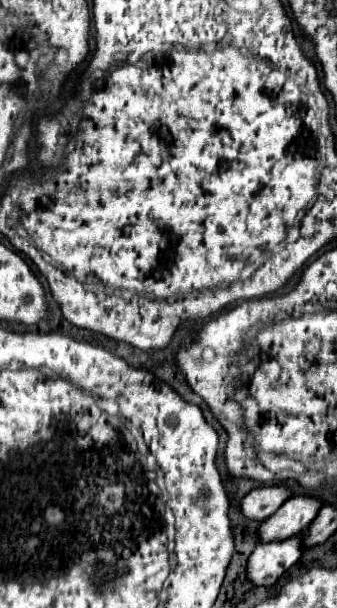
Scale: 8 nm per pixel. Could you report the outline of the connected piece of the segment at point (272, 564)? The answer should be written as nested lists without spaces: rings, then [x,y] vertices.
[[[298,535],[284,541],[258,545],[248,557],[246,579],[256,587],[270,587],[288,567],[300,559],[300,555],[302,543]]]

